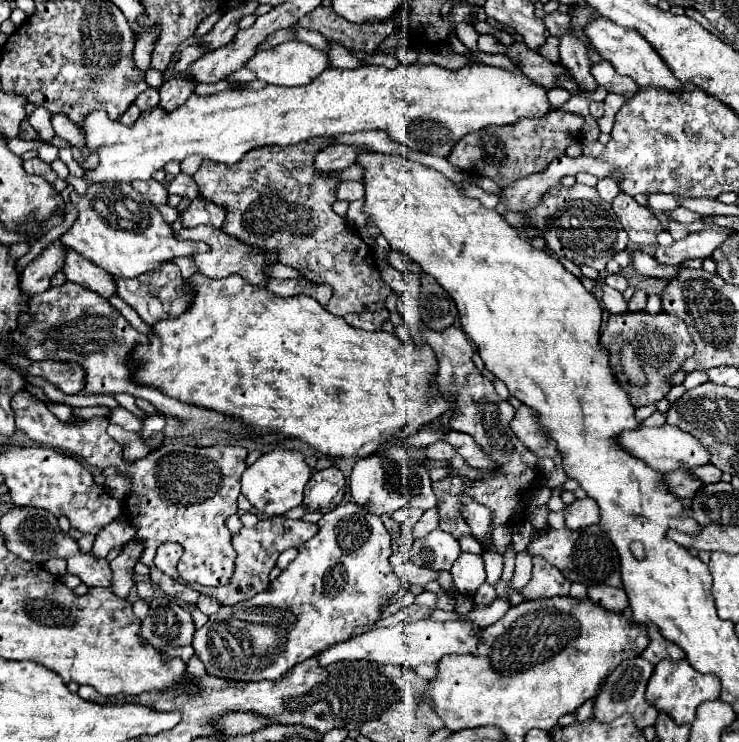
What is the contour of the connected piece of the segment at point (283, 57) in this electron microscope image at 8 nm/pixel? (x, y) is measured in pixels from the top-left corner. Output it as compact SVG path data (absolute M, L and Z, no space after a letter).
M289 40L283 42L271 50L257 52L249 62L247 68L251 68L259 80L267 84L279 84L279 86L307 86L311 84L323 70L329 68L329 56L325 50L317 50L305 42Z

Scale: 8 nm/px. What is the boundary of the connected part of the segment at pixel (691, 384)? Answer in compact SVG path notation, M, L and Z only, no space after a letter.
M691 372L691 374L687 374L687 378L685 378L685 386L687 386L687 390L691 390L691 388L695 388L695 386L699 386L699 384L705 384L709 378L707 378L707 372Z

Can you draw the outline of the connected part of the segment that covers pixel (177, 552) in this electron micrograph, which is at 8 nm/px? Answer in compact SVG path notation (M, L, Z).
M163 544L163 546L157 550L157 556L155 556L155 566L157 566L163 574L171 576L173 580L183 582L183 580L179 578L177 568L175 568L175 564L177 564L179 556L181 556L181 548L179 548L179 546L175 546L175 544Z

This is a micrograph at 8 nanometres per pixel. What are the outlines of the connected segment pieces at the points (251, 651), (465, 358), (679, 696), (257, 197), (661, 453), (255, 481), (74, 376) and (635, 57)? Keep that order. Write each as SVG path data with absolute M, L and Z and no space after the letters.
M351 502L339 504L319 520L319 532L301 544L297 558L281 572L265 592L235 606L221 606L217 614L209 616L207 624L193 636L195 656L205 664L207 674L227 680L277 680L295 664L313 654L343 642L357 626L373 624L383 612L383 604L409 582L399 578L391 568L391 544L379 516L355 508Z
M423 326L423 340L435 350L439 358L439 374L437 374L439 388L443 392L445 390L457 392L455 406L459 408L459 414L451 418L451 428L473 436L473 440L481 448L523 448L523 444L515 440L515 434L509 428L509 420L513 418L515 408L509 402L501 400L493 388L493 382L481 376L481 372L475 368L471 360L473 348L465 332L459 326L449 326L441 332Z
M663 660L653 670L645 698L653 708L657 708L657 712L665 712L675 720L675 724L681 726L681 724L691 724L695 720L697 706L707 700L719 698L719 692L721 692L721 684L717 676L695 672L687 660L679 660L679 662Z
M315 136L311 140L299 142L295 146L267 146L255 148L239 160L239 164L215 164L213 160L203 160L199 170L195 172L195 182L199 186L199 194L207 200L225 208L227 218L221 226L223 232L243 240L253 242L259 248L273 248L279 252L279 262L293 266L301 272L303 278L319 284L333 286L331 302L327 310L335 316L345 316L349 312L365 312L365 310L381 310L385 304L385 296L391 292L387 284L383 284L379 270L375 266L375 258L369 246L357 236L357 232L349 226L349 222L337 216L331 210L331 204L337 200L339 180L333 180L329 172L315 170L315 152L331 146L329 136Z
M665 424L661 428L641 426L637 430L627 430L619 436L619 442L627 452L641 458L643 462L647 462L651 468L655 468L659 472L673 472L679 468L693 470L693 468L709 464L709 458L711 458L707 448L697 438L693 438L691 434L687 434L675 426L669 426L669 424Z
M273 448L265 452L255 464L251 464L243 478L241 478L241 490L245 498L267 516L281 516L289 512L295 506L301 506L303 500L303 488L307 480L311 478L311 468L305 464L305 456L295 450L285 448Z
M9 356L9 360L19 366L21 370L41 376L55 384L63 394L77 394L85 386L85 372L79 364L75 362L63 362L63 360L43 360L43 362L33 362L23 356Z
M595 16L595 20L587 26L585 34L589 36L589 40L597 48L597 52L607 62L611 62L613 68L621 76L633 78L637 82L637 86L653 86L653 88L661 88L661 90L667 90L667 92L683 92L683 84L679 80L675 80L671 70L659 58L659 54L651 46L647 46L647 40L643 40L643 36L639 36L635 30L619 28L617 24L611 24L609 20Z

